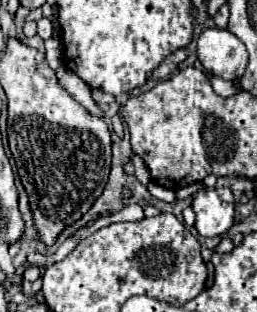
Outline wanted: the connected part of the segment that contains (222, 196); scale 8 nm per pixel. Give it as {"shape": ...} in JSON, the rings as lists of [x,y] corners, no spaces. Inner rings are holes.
{"shape":[[[228,187],[204,189],[192,201],[196,229],[202,237],[224,235],[234,223],[234,197]]]}

